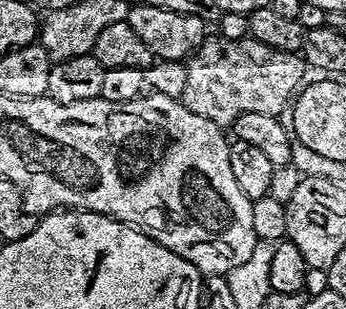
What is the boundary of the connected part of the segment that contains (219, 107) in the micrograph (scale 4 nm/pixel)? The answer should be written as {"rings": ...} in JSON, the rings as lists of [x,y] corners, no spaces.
{"rings":[[[249,35],[239,39],[208,36],[185,64],[183,106],[220,127],[234,126],[238,117],[250,113],[274,117],[286,114],[305,81],[305,62],[299,53],[265,47]]]}

